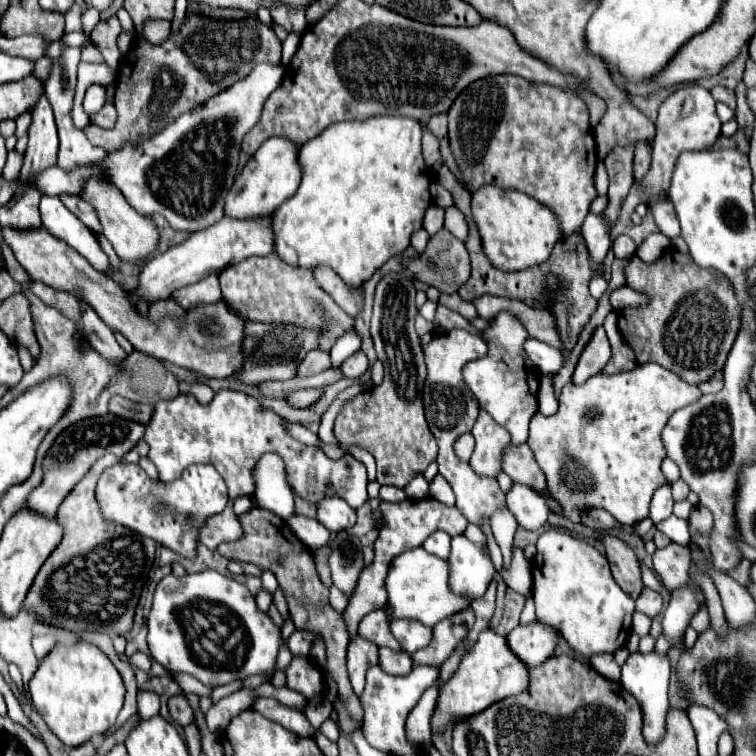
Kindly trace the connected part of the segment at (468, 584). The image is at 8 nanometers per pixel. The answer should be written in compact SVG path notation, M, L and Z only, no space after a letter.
M464 534L452 538L452 552L448 556L448 564L448 586L450 590L454 590L454 594L466 598L468 602L484 596L494 576L494 564Z

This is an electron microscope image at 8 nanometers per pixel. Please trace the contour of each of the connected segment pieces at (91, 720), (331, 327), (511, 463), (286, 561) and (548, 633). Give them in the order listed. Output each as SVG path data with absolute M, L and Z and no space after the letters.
M74 642L72 646L56 644L34 674L28 684L32 704L36 712L44 718L48 728L68 746L80 746L96 734L108 732L122 708L124 686L118 670L110 658L102 654L90 642Z
M276 254L250 256L244 262L232 264L220 272L222 300L246 322L272 322L272 324L294 324L318 332L318 348L330 352L336 340L354 328L354 318L350 318L332 298L326 294L318 282L314 282L314 272L306 268L292 268L284 264Z
M520 444L520 446L508 446L504 452L504 460L502 460L502 468L504 472L518 484L526 484L534 490L540 490L540 494L546 498L546 504L550 506L550 512L564 516L560 502L552 500L548 496L548 486L546 486L546 476L542 474L540 466L536 464L532 450L528 448L528 444Z
M252 508L250 512L240 514L238 518L244 528L244 536L238 542L224 542L222 546L218 546L218 552L228 560L252 562L252 564L260 566L262 570L274 572L280 588L286 594L288 610L290 610L296 630L308 630L308 632L316 632L316 634L324 636L326 652L328 652L326 670L338 682L338 692L340 692L340 698L346 706L346 712L356 722L356 726L362 728L362 720L364 720L362 702L354 694L350 680L348 680L348 672L346 672L346 648L348 648L350 638L348 638L342 614L338 614L328 602L328 588L320 582L320 578L316 574L310 550L290 532L288 524L282 518L278 518L276 514L270 514L268 510Z
M534 622L528 626L516 626L506 636L506 644L518 654L518 658L522 658L522 662L526 662L526 668L534 668L554 654L556 638L558 634L554 628Z

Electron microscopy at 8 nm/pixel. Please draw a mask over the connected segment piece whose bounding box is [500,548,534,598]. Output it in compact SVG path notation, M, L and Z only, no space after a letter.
M514 548L512 556L512 566L508 572L500 570L500 576L504 578L506 586L512 590L518 590L526 598L532 598L534 594L534 582L532 582L532 572L530 572L530 562L524 558L520 548Z

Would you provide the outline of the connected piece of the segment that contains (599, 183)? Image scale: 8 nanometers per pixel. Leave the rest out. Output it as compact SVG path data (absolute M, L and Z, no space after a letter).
M598 162L598 166L596 166L594 184L596 184L598 194L600 194L600 196L604 196L604 194L606 194L606 190L608 190L608 176L606 176L606 168L604 168L604 164L602 164L602 162Z

